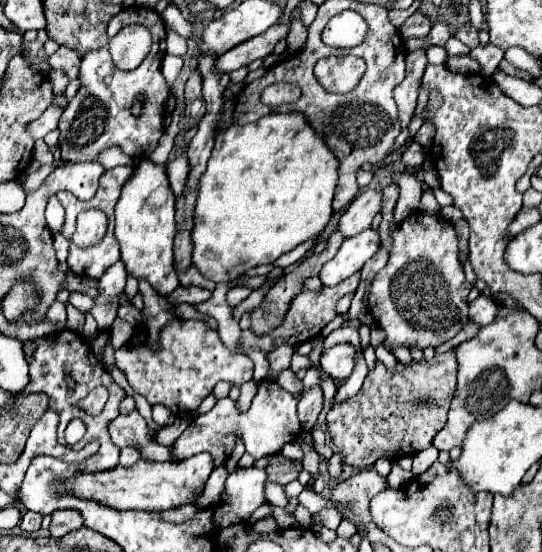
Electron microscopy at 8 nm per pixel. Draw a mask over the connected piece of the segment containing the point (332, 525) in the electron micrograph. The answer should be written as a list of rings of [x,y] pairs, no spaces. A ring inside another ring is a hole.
[[[323,509],[313,517],[313,523],[321,523],[321,525],[335,531],[339,527],[339,523],[341,523],[341,515],[335,513],[335,509]]]

